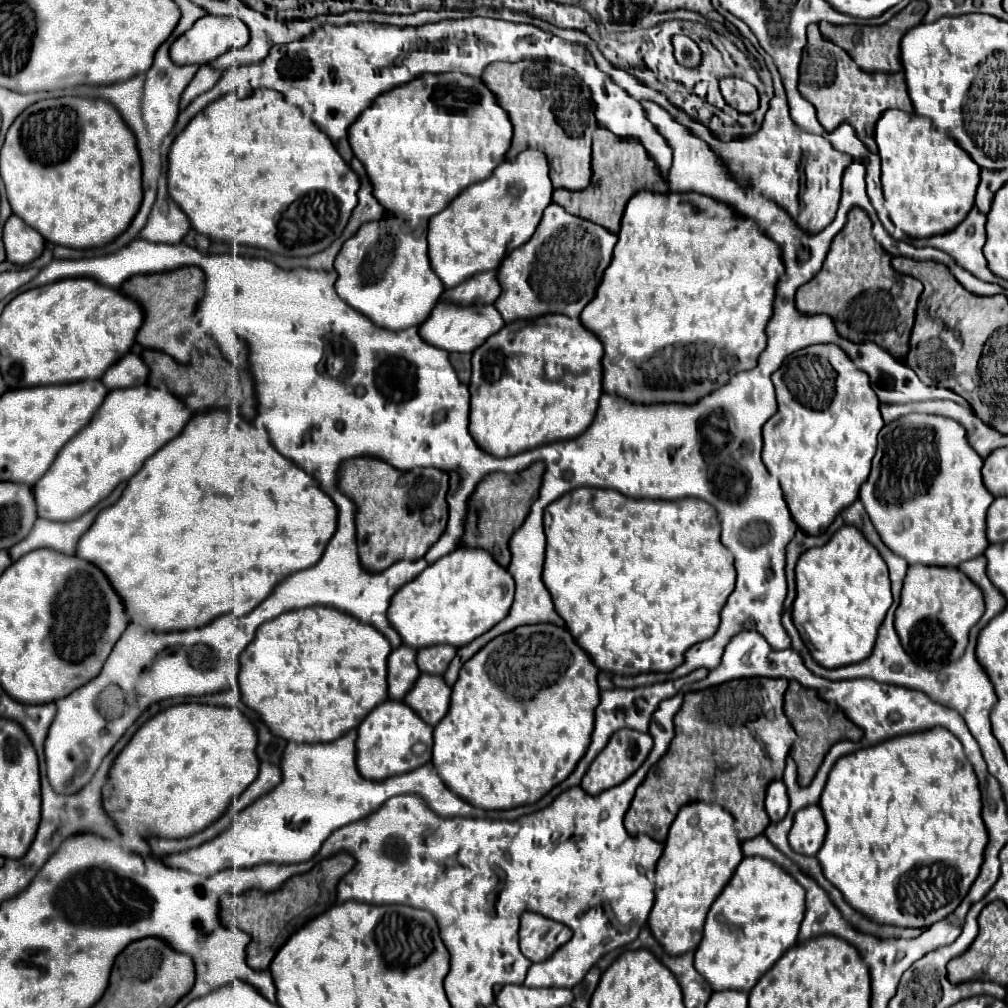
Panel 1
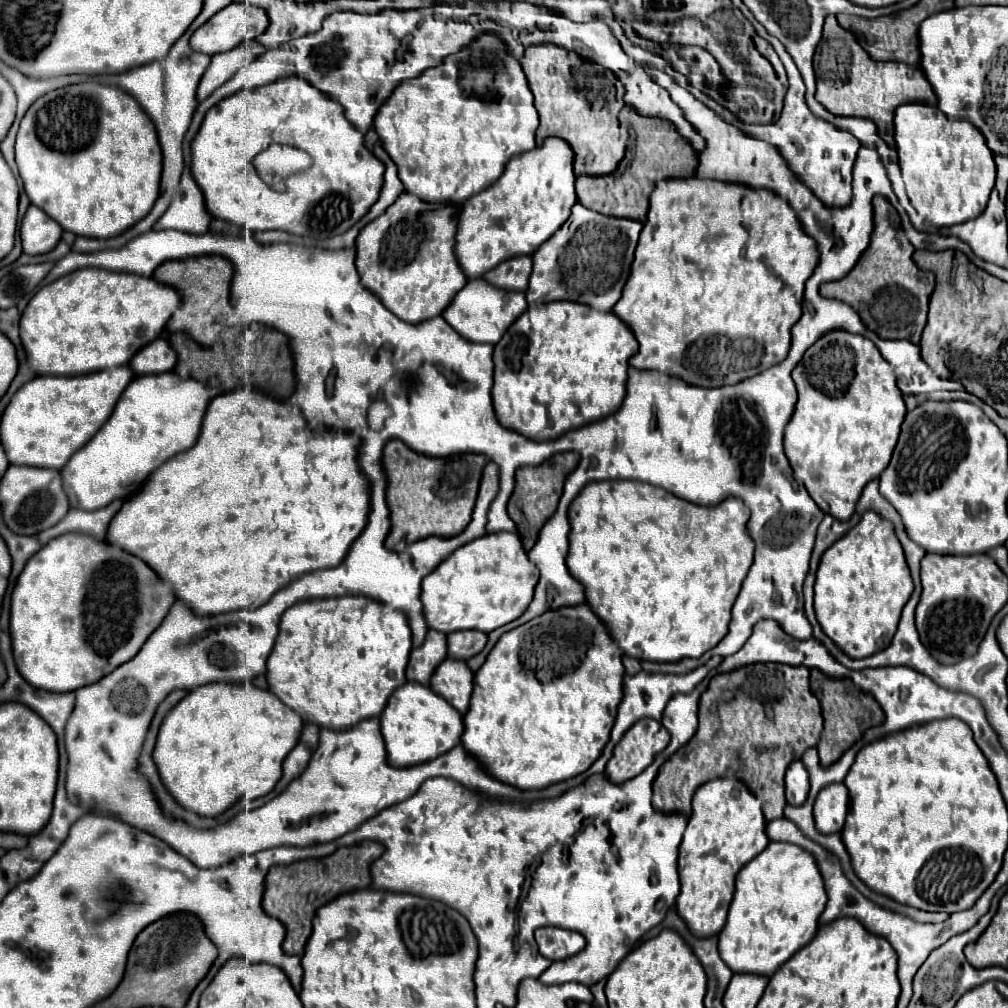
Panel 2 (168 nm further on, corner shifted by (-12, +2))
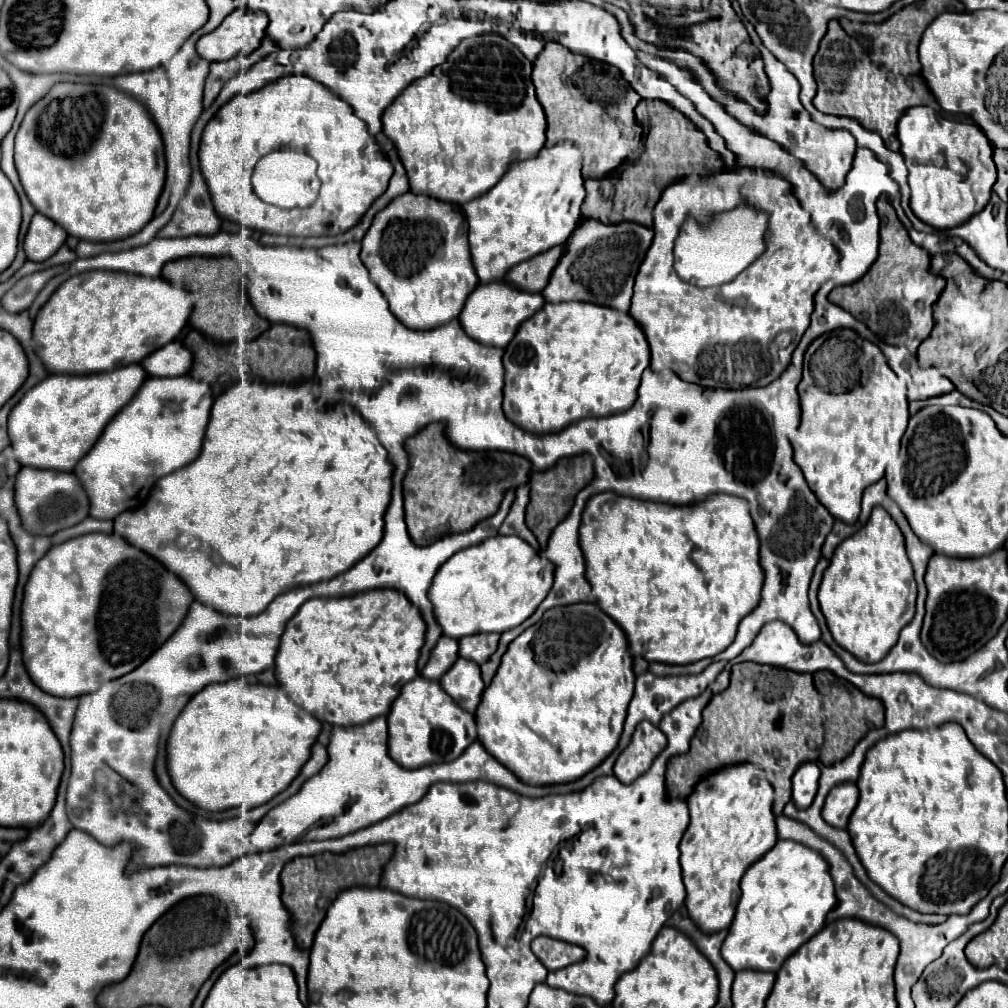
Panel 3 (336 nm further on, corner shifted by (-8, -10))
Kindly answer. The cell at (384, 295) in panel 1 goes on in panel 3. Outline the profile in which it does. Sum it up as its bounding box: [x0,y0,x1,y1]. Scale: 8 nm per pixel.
[362,193,478,331]

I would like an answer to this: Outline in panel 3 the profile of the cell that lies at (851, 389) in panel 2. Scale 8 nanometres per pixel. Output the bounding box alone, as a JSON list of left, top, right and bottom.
[792,329,908,523]

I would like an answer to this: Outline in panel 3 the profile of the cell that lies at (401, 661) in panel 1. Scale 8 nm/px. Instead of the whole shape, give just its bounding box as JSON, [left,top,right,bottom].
[422,635,458,679]

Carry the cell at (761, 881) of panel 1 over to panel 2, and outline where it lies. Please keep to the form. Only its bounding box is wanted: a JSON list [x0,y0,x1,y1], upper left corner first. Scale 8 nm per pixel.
[718,843,826,977]

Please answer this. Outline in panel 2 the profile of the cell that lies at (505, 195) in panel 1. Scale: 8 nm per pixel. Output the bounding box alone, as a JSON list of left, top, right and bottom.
[454,137,576,279]

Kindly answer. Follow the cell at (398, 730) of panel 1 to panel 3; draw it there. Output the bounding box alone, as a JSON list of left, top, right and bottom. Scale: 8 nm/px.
[388,679,476,769]

